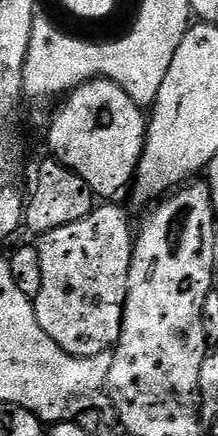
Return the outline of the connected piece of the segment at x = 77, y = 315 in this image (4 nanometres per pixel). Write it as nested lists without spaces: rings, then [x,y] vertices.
[[[118,203],[99,204],[88,215],[84,215],[84,219],[80,219],[76,223],[68,223],[68,227],[56,227],[52,231],[41,234],[36,241],[36,248],[40,255],[41,272],[40,291],[34,298],[32,298],[34,302],[34,310],[36,311],[36,319],[40,323],[40,327],[44,327],[46,334],[48,334],[60,348],[64,351],[68,351],[68,355],[76,355],[77,357],[100,355],[101,353],[113,350],[120,339],[120,331],[122,330],[122,312],[126,306],[126,296],[128,295],[128,271],[130,270],[132,255],[134,254],[136,233],[133,228],[130,230],[129,215],[126,214],[120,206],[114,204]]]

